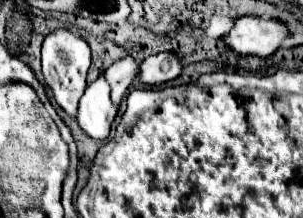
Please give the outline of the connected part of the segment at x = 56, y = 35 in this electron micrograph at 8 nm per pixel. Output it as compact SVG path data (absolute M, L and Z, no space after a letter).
M58 29L58 31L50 33L44 39L44 43L42 43L42 73L44 73L44 83L52 91L54 101L70 117L76 117L78 101L84 95L88 67L90 67L90 47L88 47L88 43L84 39L80 39L72 31Z

